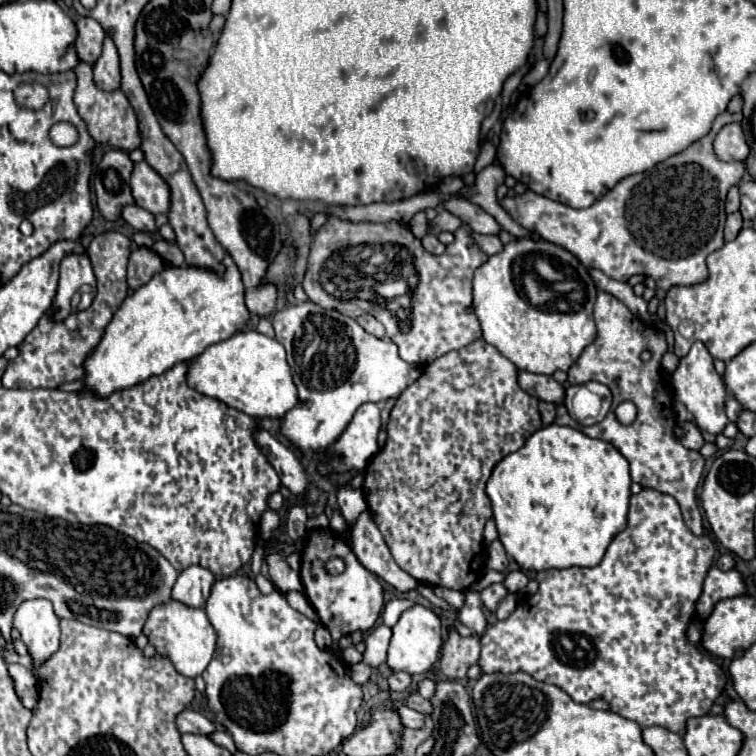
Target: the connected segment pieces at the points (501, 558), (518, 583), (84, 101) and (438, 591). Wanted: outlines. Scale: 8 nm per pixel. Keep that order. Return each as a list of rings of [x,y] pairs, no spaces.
[[[495,539],[487,549],[487,567],[495,569],[495,571],[505,571],[507,563],[509,563],[509,559],[503,549],[503,543],[499,539]]]
[[[513,571],[513,573],[509,573],[507,577],[505,577],[505,587],[507,587],[507,591],[511,591],[511,593],[517,593],[517,591],[521,591],[521,589],[525,589],[525,585],[527,585],[527,577],[521,573],[521,571]]]
[[[79,63],[75,67],[75,75],[77,75],[77,89],[75,89],[75,107],[81,115],[81,119],[87,123],[89,135],[101,143],[101,145],[109,145],[115,149],[123,149],[123,151],[133,151],[141,145],[141,137],[139,137],[139,127],[137,127],[137,115],[129,103],[129,99],[125,97],[123,91],[101,91],[95,83],[93,83],[93,67],[89,63]]]
[[[435,587],[433,589],[435,591],[435,595],[437,597],[441,597],[441,599],[445,599],[453,609],[461,609],[463,607],[463,603],[465,603],[465,593],[463,591],[455,591],[455,589],[445,589],[445,587]]]

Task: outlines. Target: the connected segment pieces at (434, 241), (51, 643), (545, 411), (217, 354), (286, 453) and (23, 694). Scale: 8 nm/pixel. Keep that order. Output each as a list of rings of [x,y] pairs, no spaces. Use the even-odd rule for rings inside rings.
[[[425,235],[423,237],[423,247],[429,251],[429,253],[435,253],[435,255],[441,255],[445,251],[445,245],[435,237],[435,235]]]
[[[47,599],[23,601],[13,615],[13,627],[19,629],[21,639],[29,647],[35,667],[49,659],[59,647],[59,617]]]
[[[541,401],[541,403],[539,403],[539,413],[541,413],[543,425],[551,425],[551,423],[555,421],[555,405],[553,405],[553,403]]]
[[[241,331],[221,343],[209,345],[201,355],[189,361],[187,383],[253,419],[281,419],[285,411],[297,405],[297,389],[285,361],[285,349],[279,341],[259,331]]]
[[[259,429],[253,433],[253,439],[257,443],[257,447],[261,449],[261,453],[269,459],[269,463],[275,467],[275,471],[279,473],[279,479],[285,487],[289,487],[295,495],[305,493],[307,489],[307,475],[299,463],[299,459],[295,457],[295,453],[281,445],[275,437],[271,437],[265,429]]]
[[[19,663],[9,665],[9,675],[11,675],[13,683],[15,683],[15,691],[17,691],[19,699],[21,699],[21,703],[25,707],[33,709],[37,705],[37,699],[39,699],[35,675],[29,669],[25,669],[23,665],[19,665]]]

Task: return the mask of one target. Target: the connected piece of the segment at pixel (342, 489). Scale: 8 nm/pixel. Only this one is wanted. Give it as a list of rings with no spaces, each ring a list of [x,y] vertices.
[[[349,483],[337,487],[337,503],[339,503],[339,509],[349,525],[353,525],[353,519],[357,519],[357,515],[367,509],[363,491],[353,489]]]

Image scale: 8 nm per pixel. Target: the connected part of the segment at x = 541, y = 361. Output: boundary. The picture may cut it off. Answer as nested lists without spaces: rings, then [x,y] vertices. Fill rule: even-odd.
[[[521,237],[521,239],[513,239],[507,245],[503,245],[503,251],[497,255],[491,255],[477,271],[473,277],[473,301],[471,301],[471,311],[477,315],[479,323],[481,323],[481,331],[483,331],[483,339],[487,343],[491,343],[501,355],[505,355],[511,363],[515,363],[517,369],[521,371],[531,371],[531,373],[541,373],[541,375],[553,375],[557,369],[567,371],[577,357],[581,355],[581,351],[595,339],[595,321],[593,321],[593,303],[595,303],[595,295],[597,289],[588,272],[580,261],[570,252],[560,246],[561,251],[565,251],[565,257],[561,259],[559,255],[555,255],[555,251],[551,251],[551,243],[544,239],[533,239],[533,237]],[[539,251],[549,253],[549,256],[559,258],[563,263],[573,267],[581,276],[581,280],[585,285],[587,295],[585,295],[585,303],[581,303],[581,309],[577,311],[569,311],[569,313],[561,313],[561,311],[537,311],[537,307],[533,307],[531,303],[525,303],[525,299],[521,299],[517,295],[517,291],[513,291],[513,279],[509,279],[509,263],[513,263],[513,259],[517,255],[532,253]]]

